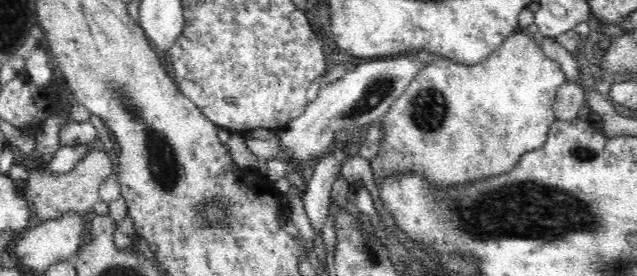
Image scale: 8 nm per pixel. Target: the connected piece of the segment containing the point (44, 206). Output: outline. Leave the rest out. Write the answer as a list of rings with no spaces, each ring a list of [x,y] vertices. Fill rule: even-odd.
[[[105,145],[88,151],[69,173],[51,173],[47,165],[38,165],[34,169],[29,169],[29,178],[22,191],[27,195],[27,199],[34,201],[35,204],[31,224],[37,226],[42,222],[58,220],[70,214],[71,211],[80,216],[89,216],[94,205],[100,201],[100,184],[110,173],[112,173],[112,159],[108,156],[108,149]]]

